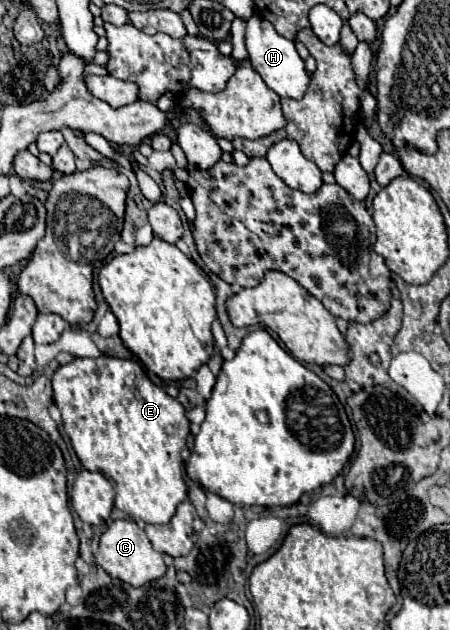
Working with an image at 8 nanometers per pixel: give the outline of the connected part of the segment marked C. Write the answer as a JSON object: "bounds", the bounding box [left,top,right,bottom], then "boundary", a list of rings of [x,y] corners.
{"bounds":[96,520,166,588],"boundary":[[[114,520],[100,538],[100,548],[96,552],[96,564],[102,566],[112,578],[140,588],[142,584],[162,578],[166,574],[166,564],[162,554],[156,552],[146,536],[146,532],[134,520]]]}

